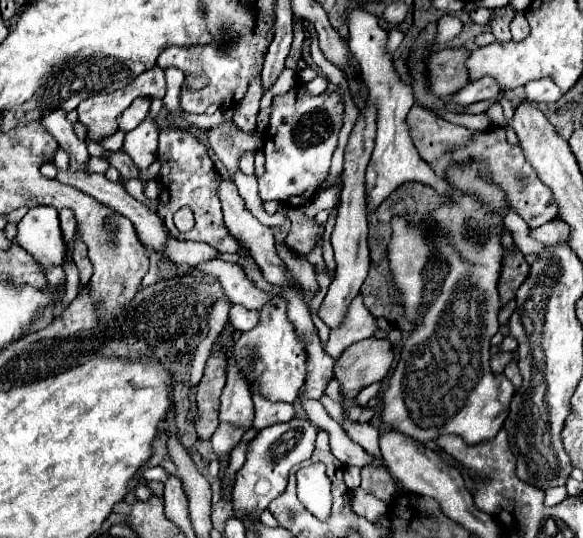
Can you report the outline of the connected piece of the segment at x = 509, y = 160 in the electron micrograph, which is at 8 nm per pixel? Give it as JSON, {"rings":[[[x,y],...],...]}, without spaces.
{"rings":[[[414,105],[408,115],[406,115],[406,125],[410,131],[410,137],[420,153],[420,157],[432,167],[436,175],[446,175],[448,167],[454,161],[468,161],[468,159],[484,159],[488,169],[490,169],[490,181],[500,185],[510,201],[510,207],[530,225],[530,227],[540,227],[548,221],[552,221],[558,215],[558,205],[552,197],[552,191],[538,179],[530,163],[526,161],[522,149],[518,145],[510,145],[506,141],[506,131],[504,127],[490,127],[486,131],[472,133],[466,127],[454,125],[444,121],[442,117],[432,115],[432,111]]]}

